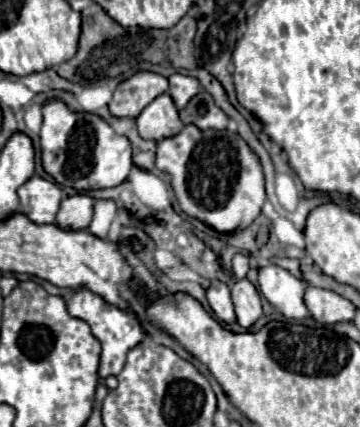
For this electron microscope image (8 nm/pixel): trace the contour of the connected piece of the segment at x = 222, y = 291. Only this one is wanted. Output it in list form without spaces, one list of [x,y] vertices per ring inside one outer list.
[[[213,281],[211,287],[207,289],[207,301],[209,301],[209,307],[213,309],[215,317],[223,325],[237,323],[235,311],[233,311],[233,301],[231,301],[231,295],[229,295],[229,287],[225,283]]]

